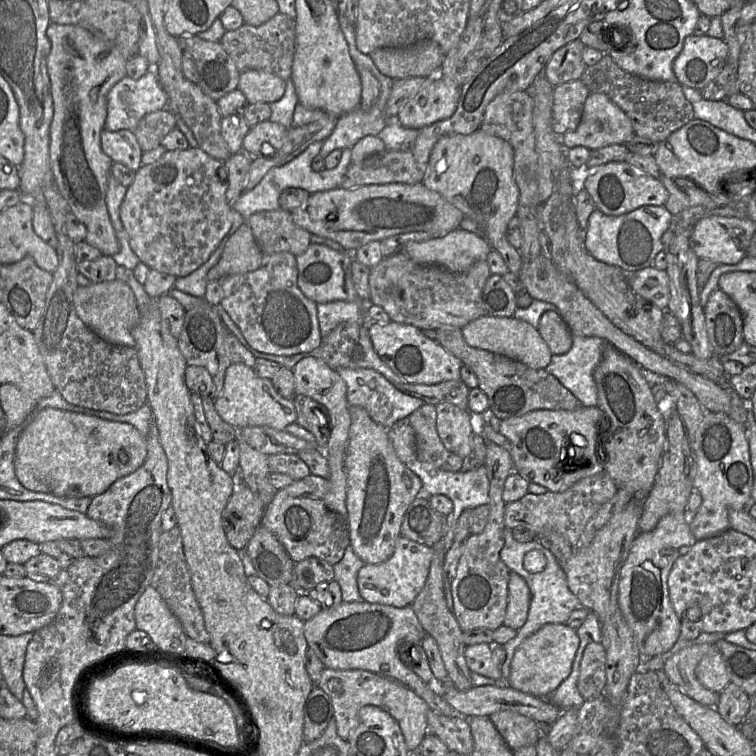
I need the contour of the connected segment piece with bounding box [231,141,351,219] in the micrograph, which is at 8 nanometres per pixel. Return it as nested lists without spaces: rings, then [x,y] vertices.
[[[323,141],[314,142],[290,162],[269,170],[254,188],[248,192],[244,192],[237,200],[232,202],[231,208],[237,211],[245,219],[248,219],[256,212],[279,210],[279,196],[281,192],[287,188],[303,189],[308,193],[340,188],[342,179],[351,163],[351,149],[345,148],[342,150],[341,159],[335,168],[314,172],[311,168],[311,163],[319,154],[322,145]]]

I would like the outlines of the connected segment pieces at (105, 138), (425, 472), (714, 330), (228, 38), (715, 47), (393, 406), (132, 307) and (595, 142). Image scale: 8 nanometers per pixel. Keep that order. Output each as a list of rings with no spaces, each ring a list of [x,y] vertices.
[[[104,128],[100,138],[101,148],[112,162],[121,163],[134,172],[142,166],[143,151],[131,130],[109,131]]]
[[[419,459],[407,463],[406,466],[420,478],[422,482],[422,495],[429,497],[433,495],[445,495],[453,501],[453,512],[451,515],[445,516],[448,520],[449,534],[452,536],[452,539],[453,531],[456,529],[459,517],[464,510],[473,510],[479,506],[489,504],[490,482],[485,464],[467,472],[449,472],[440,470]]]
[[[722,290],[713,291],[703,306],[705,329],[713,356],[736,351],[743,343],[743,317],[733,300]]]
[[[278,13],[260,26],[243,24],[241,27],[226,31],[220,43],[229,54],[239,72],[262,70],[272,73],[284,81],[291,78],[295,53],[295,19]]]
[[[687,36],[672,64],[677,82],[702,89],[717,77],[727,63],[728,46],[723,39],[711,36]]]
[[[339,368],[335,371],[338,372],[346,383],[347,401],[349,406],[359,406],[364,408],[372,420],[385,428],[391,428],[397,422],[407,420],[407,417],[411,413],[425,403],[419,398],[399,391],[382,374],[373,369]]]
[[[114,279],[88,286],[78,286],[73,295],[76,314],[96,335],[111,345],[135,347],[132,329],[140,319],[140,312],[132,289],[123,281]]]
[[[590,92],[584,103],[578,127],[559,136],[559,140],[566,148],[583,146],[592,151],[611,144],[624,144],[633,131],[629,117],[607,95]]]

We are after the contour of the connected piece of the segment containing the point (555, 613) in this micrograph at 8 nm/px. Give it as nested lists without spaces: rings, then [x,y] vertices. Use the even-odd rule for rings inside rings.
[[[512,529],[504,530],[505,544],[500,552],[500,558],[511,572],[522,576],[531,591],[531,603],[526,623],[518,630],[515,638],[504,645],[492,644],[493,647],[502,646],[506,651],[506,658],[501,665],[503,679],[507,680],[510,674],[509,665],[516,650],[532,634],[546,624],[567,624],[574,610],[582,606],[578,598],[569,590],[564,569],[558,563],[550,550],[545,548],[537,539],[528,543],[518,542],[512,534]]]

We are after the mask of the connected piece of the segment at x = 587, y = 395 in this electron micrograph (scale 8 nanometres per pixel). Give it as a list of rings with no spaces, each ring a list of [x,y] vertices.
[[[573,336],[569,352],[552,355],[545,370],[558,379],[583,406],[598,406],[594,371],[608,342],[599,337]]]

